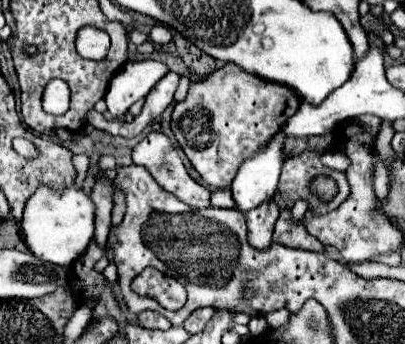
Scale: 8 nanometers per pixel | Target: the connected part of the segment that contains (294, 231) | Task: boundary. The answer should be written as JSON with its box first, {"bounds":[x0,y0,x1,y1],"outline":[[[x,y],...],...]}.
{"bounds":[274,207,324,251],"outline":[[[290,207],[280,211],[280,217],[278,217],[276,229],[274,229],[274,241],[288,245],[288,247],[306,249],[306,251],[324,251],[324,245],[318,239],[314,239],[306,231],[306,227],[302,227],[302,221],[294,223]]]}

